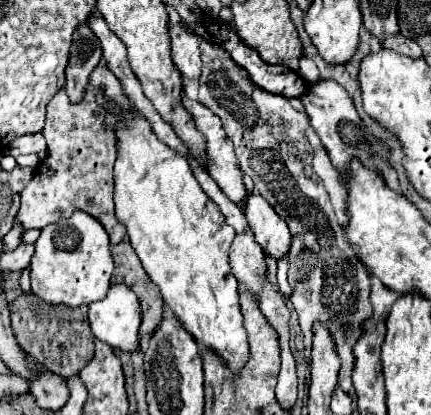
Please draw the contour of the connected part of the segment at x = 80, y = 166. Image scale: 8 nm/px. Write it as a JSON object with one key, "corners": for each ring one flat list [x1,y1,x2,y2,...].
{"corners":[[97,66,93,70,81,104,69,104,65,90,53,96,53,100,47,104,47,120,43,128,49,154,35,170,33,182,29,182,21,192,21,208,17,218,23,226,23,232,31,228,45,228,45,224,59,222,81,210,103,224,111,238,111,246,125,238,125,226,115,218,113,212,113,162,117,156,115,136,113,130,105,130,105,110,95,104,95,94,99,88,105,88,105,94,113,104,121,106,123,110,131,110,119,80,109,72,107,66]]}

